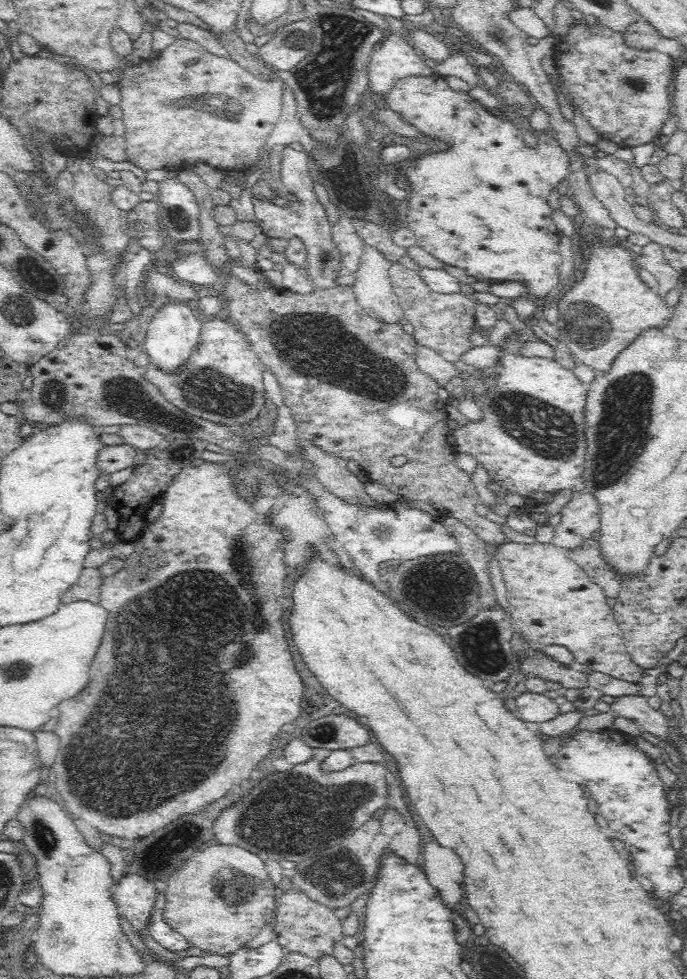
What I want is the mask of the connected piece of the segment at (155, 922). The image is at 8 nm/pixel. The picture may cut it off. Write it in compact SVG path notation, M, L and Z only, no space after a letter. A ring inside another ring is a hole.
M160 893L157 895L155 905L151 910L151 920L148 926L149 935L166 950L178 953L186 951L191 947L190 941L180 934L180 932L174 930L163 919L163 915L161 914L163 902L163 895Z

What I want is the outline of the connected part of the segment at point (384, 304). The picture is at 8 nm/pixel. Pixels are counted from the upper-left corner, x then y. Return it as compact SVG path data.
M365 245L359 267L354 272L353 291L357 303L384 324L403 323L404 319L398 306L398 296L394 294L387 275L391 264L374 247Z

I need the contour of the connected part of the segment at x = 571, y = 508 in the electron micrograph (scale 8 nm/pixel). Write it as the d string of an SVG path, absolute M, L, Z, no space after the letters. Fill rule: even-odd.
M588 490L572 491L570 500L558 510L560 522L553 526L553 545L576 550L584 540L596 535L599 528L599 504Z

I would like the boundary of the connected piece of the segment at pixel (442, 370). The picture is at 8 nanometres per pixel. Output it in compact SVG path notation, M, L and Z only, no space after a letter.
M418 343L414 344L414 364L418 366L418 370L428 374L436 384L442 387L461 372L460 365L446 360L434 349Z

